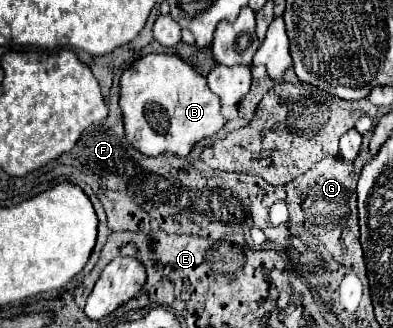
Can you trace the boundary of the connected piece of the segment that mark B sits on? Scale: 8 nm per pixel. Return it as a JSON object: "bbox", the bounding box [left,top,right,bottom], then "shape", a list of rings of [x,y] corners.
{"bbox":[121,53,227,157],"shape":[[[151,53],[147,57],[137,59],[121,77],[121,109],[123,109],[123,121],[125,131],[129,135],[129,141],[141,151],[143,155],[161,155],[161,153],[175,153],[179,157],[189,155],[193,145],[205,137],[215,135],[227,119],[221,113],[221,101],[215,93],[209,91],[207,81],[203,75],[199,75],[193,65],[183,61],[175,53]]]}

